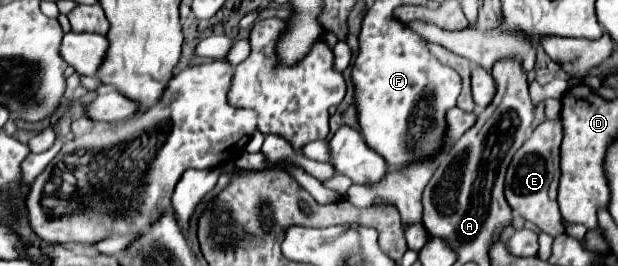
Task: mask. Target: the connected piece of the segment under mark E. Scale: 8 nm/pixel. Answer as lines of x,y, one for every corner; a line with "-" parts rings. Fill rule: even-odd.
549,98
545,101
545,122
539,124
533,130
531,138
517,150
507,168
507,180
505,180
505,198
511,210
517,212
527,222
533,222
541,232
547,232
553,238
565,232
561,216
557,218
557,186
561,170
555,162
555,156
561,154
561,142
563,142
560,109
559,100

